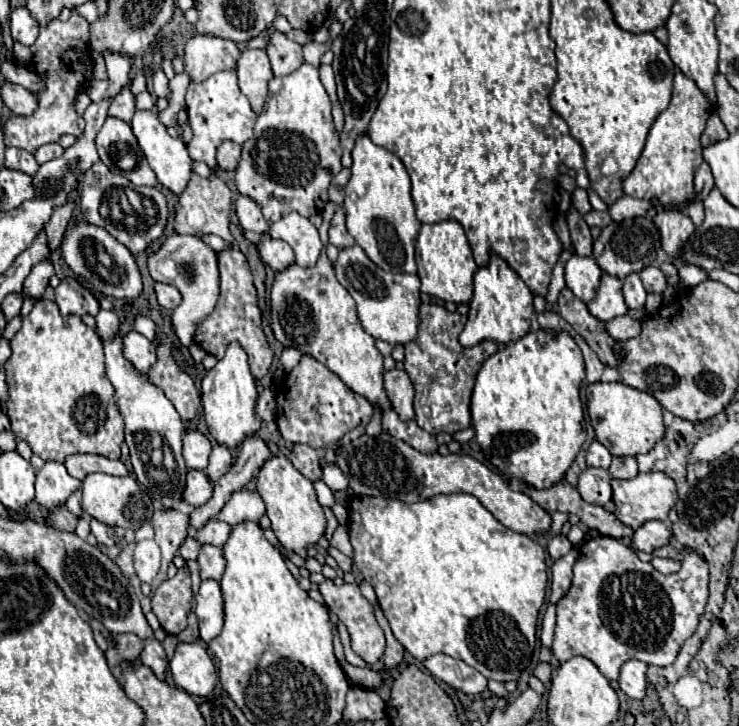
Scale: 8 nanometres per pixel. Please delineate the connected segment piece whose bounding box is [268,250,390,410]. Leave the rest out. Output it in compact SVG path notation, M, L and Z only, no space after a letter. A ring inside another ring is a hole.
M322 250L318 264L312 268L290 264L274 276L268 316L274 338L282 346L300 348L302 354L316 358L330 372L340 376L350 390L372 404L380 404L382 410L390 408L382 386L382 354L376 350L374 338L362 330L356 316L356 304L348 290L336 280L326 250Z

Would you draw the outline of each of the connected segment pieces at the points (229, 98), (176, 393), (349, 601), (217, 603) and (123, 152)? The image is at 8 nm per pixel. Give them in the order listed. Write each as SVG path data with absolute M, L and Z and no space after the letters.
M234 70L218 72L200 84L190 84L186 92L186 110L188 110L190 128L192 128L192 140L188 142L190 158L202 160L210 168L216 166L216 148L224 140L244 144L252 136L252 126L256 122L256 114L252 112L248 98L240 92L236 84Z
M156 344L156 354L158 362L146 376L164 390L166 398L176 406L182 420L192 420L200 406L200 394L194 386L194 380L184 370L180 370L166 346Z
M324 580L320 584L320 594L324 598L324 602L338 614L340 620L344 620L348 632L350 632L350 640L352 640L352 650L364 658L368 664L376 664L382 654L384 654L384 648L386 648L386 642L384 642L384 632L382 628L378 626L376 618L374 618L374 610L372 606L368 604L368 600L362 596L358 584L342 584L342 586L334 586L332 580Z
M204 580L200 592L196 594L196 608L194 608L200 622L200 638L204 642L210 642L222 630L222 622L224 622L222 604L224 600L220 592L220 584L216 580Z
M108 116L96 136L96 150L100 160L116 174L128 178L136 186L156 186L156 174L148 168L148 160L140 152L130 124Z

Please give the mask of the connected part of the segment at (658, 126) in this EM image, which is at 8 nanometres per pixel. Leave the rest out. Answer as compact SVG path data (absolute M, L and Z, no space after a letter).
M682 72L674 76L674 92L670 106L656 118L648 132L648 140L636 168L624 180L624 192L634 198L658 198L662 204L678 204L692 198L694 172L702 164L700 134L712 112L712 102L696 86L696 82Z

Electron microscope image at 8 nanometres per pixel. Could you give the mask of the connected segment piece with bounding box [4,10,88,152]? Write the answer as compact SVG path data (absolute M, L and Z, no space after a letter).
M72 10L68 22L54 20L48 28L41 28L38 40L32 46L14 44L14 58L18 66L36 72L46 82L46 90L38 94L38 110L34 116L12 116L4 124L6 146L16 146L34 152L42 144L58 142L62 134L74 134L74 136L82 134L84 118L76 114L76 110L72 108L72 100L76 92L84 90L86 86L84 64L80 58L80 48L86 44L86 40L88 40L88 22L86 18L82 18Z

